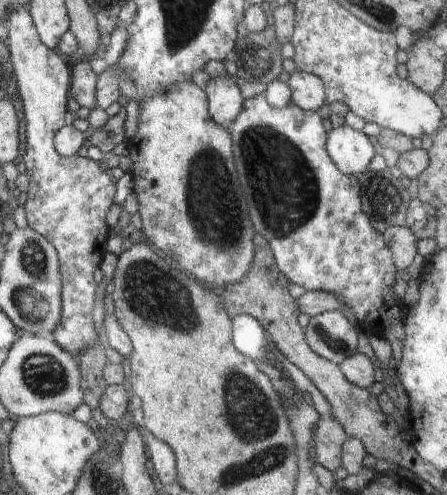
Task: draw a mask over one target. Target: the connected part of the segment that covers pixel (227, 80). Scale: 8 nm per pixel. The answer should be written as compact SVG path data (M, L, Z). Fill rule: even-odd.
M228 75L212 78L205 90L210 117L217 126L224 128L231 126L245 104L234 79Z

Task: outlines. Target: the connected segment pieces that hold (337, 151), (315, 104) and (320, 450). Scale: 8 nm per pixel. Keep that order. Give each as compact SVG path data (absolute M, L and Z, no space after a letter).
M346 124L327 133L325 148L331 162L346 175L360 175L367 170L375 148L370 138Z
M296 71L287 85L292 91L291 102L304 111L316 111L326 103L324 82L314 74Z
M320 417L313 435L316 460L331 473L341 467L344 442L348 435L334 417Z

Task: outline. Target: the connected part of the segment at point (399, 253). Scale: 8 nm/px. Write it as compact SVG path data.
M395 225L386 228L383 238L390 248L395 269L408 269L417 254L414 234L405 225Z

